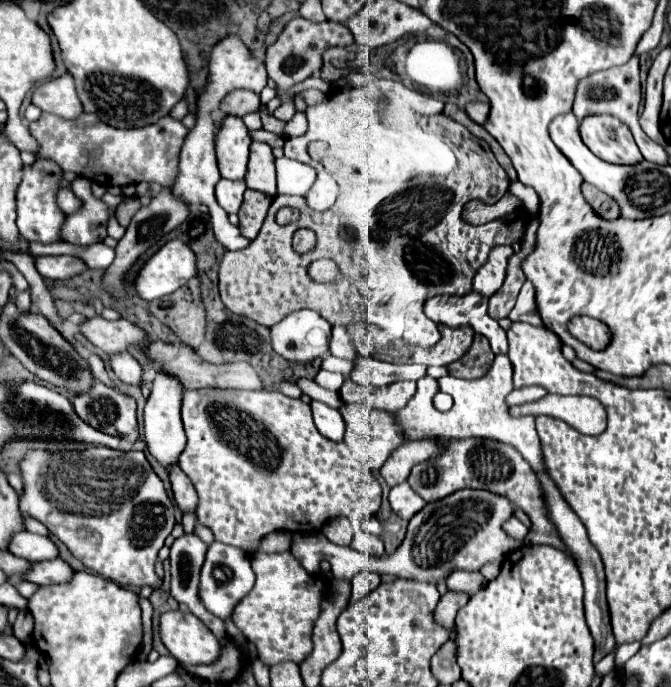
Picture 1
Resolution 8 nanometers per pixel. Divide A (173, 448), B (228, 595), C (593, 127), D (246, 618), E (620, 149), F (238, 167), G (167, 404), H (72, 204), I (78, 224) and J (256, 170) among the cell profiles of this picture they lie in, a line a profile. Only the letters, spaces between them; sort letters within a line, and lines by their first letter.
A G
B
C E
D
F
H
I
J

